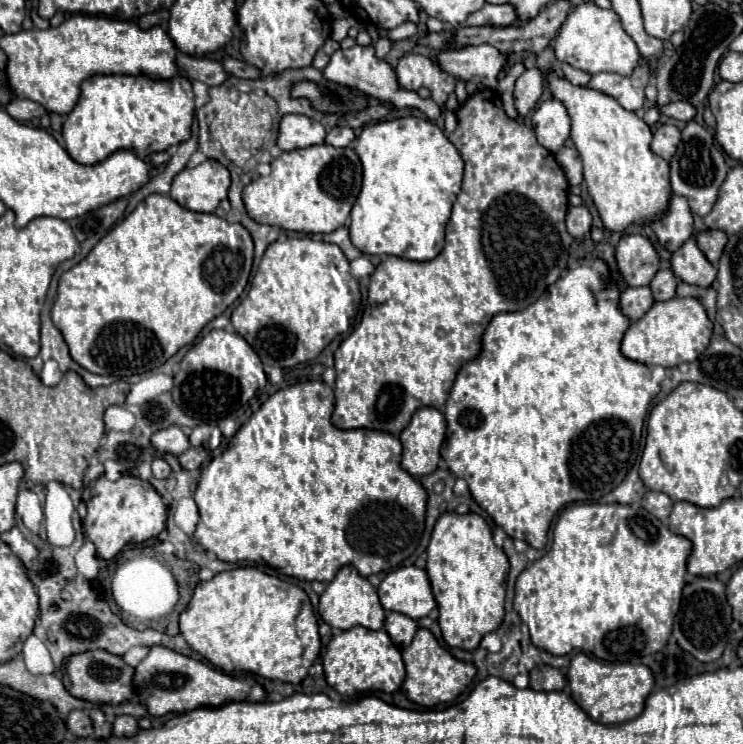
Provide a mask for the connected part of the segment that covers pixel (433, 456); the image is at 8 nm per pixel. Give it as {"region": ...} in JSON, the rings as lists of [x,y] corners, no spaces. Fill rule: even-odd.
{"region":[[[432,406],[418,408],[410,424],[400,432],[400,442],[404,446],[402,468],[406,468],[406,472],[416,478],[432,474],[438,468],[444,436],[444,414]]]}

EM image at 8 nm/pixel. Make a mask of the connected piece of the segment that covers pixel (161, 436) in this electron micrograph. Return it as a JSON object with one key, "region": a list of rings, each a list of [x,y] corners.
{"region":[[[172,426],[172,428],[164,428],[160,432],[156,432],[152,436],[152,446],[160,452],[160,454],[174,454],[180,456],[184,450],[190,448],[188,436],[182,432],[180,426]]]}

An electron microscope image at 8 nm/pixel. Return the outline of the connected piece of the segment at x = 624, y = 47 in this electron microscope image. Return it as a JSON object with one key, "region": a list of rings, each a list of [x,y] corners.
{"region":[[[584,2],[568,14],[556,36],[554,50],[558,60],[568,62],[572,68],[580,68],[590,74],[618,72],[622,76],[630,76],[640,62],[640,52],[634,40],[624,32],[618,14],[614,10],[602,10],[594,2]]]}

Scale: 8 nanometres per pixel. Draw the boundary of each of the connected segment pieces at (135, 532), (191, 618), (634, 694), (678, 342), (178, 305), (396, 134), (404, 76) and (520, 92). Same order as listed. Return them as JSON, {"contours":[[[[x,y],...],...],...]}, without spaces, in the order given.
{"contours":[[[[100,476],[98,480],[94,480],[92,496],[88,500],[88,514],[84,522],[88,538],[96,544],[98,556],[110,560],[128,542],[144,542],[148,538],[156,538],[166,528],[166,516],[168,508],[150,482],[140,480],[136,476],[122,476],[110,482],[108,478]]],[[[234,568],[216,574],[208,582],[200,582],[192,594],[188,608],[179,616],[180,634],[186,642],[202,654],[208,662],[222,668],[224,672],[254,672],[270,680],[282,680],[298,684],[306,678],[310,666],[320,656],[320,634],[318,620],[314,616],[312,602],[308,594],[290,582],[284,582],[276,576],[268,576],[258,568]]],[[[574,654],[568,668],[568,684],[574,700],[584,708],[584,712],[600,724],[620,724],[636,718],[644,710],[644,700],[654,688],[654,674],[644,664],[614,662],[604,664],[588,654]]],[[[674,296],[666,302],[654,302],[654,306],[626,330],[622,338],[622,354],[648,366],[658,364],[670,368],[682,362],[694,362],[710,344],[710,336],[712,322],[706,316],[706,310],[700,300]]],[[[150,194],[146,200],[142,200],[132,214],[128,214],[122,222],[118,222],[92,250],[90,254],[78,262],[74,268],[64,272],[58,282],[58,298],[52,306],[52,322],[56,328],[60,328],[72,358],[86,370],[94,374],[112,374],[116,378],[128,378],[134,374],[150,372],[158,366],[162,366],[168,358],[172,358],[182,346],[192,344],[194,338],[202,332],[202,328],[220,316],[228,306],[232,306],[240,294],[244,292],[250,270],[252,270],[252,254],[254,254],[254,244],[248,234],[248,230],[242,224],[228,224],[224,218],[218,218],[216,214],[206,214],[206,212],[192,212],[188,208],[182,208],[176,200],[172,200],[168,194]]],[[[406,116],[364,126],[354,150],[360,156],[364,168],[364,182],[350,216],[352,244],[368,256],[392,254],[416,262],[436,258],[444,248],[444,228],[450,220],[450,212],[460,194],[464,176],[464,160],[458,154],[456,146],[444,136],[444,132],[434,122],[418,116]]],[[[406,54],[398,60],[396,66],[398,82],[406,90],[428,88],[432,92],[432,100],[444,108],[444,102],[450,92],[454,92],[456,78],[442,70],[432,58],[422,54]]],[[[526,70],[518,80],[514,88],[514,104],[520,116],[526,116],[538,102],[544,90],[544,76],[540,70]]]]}

